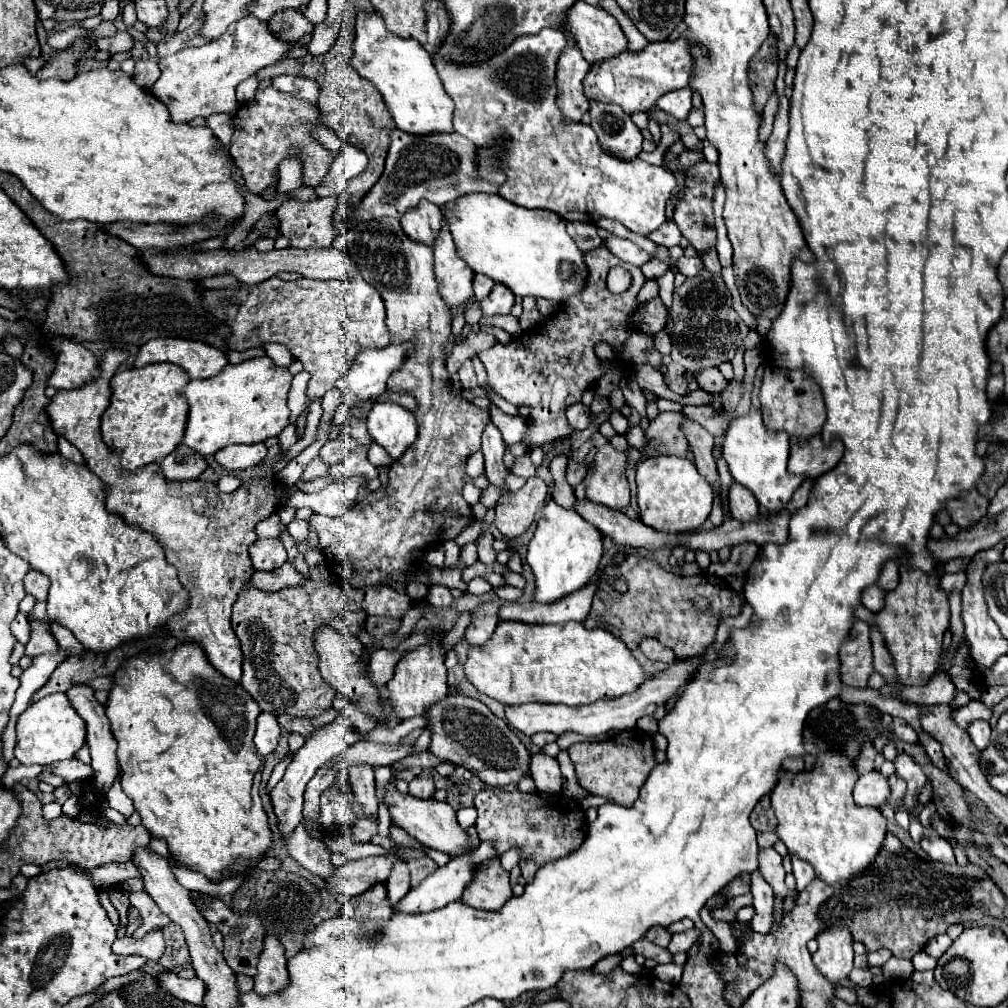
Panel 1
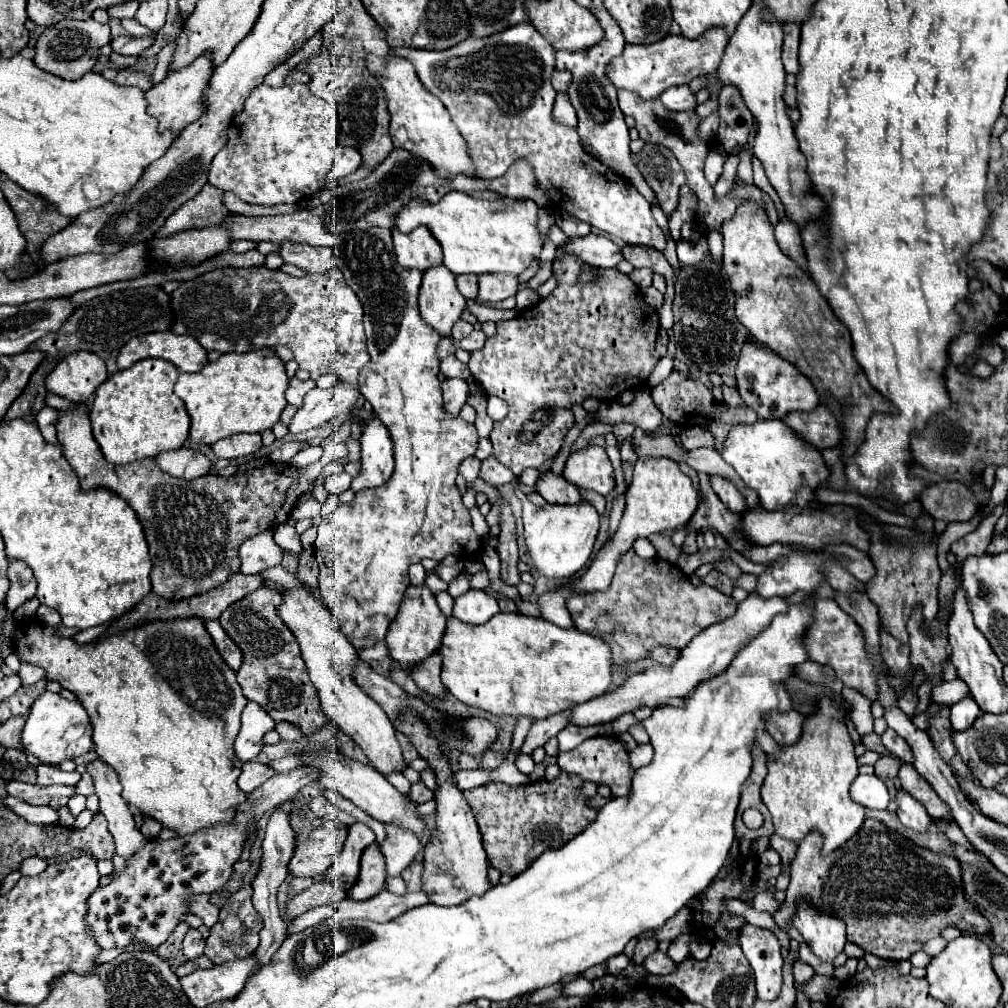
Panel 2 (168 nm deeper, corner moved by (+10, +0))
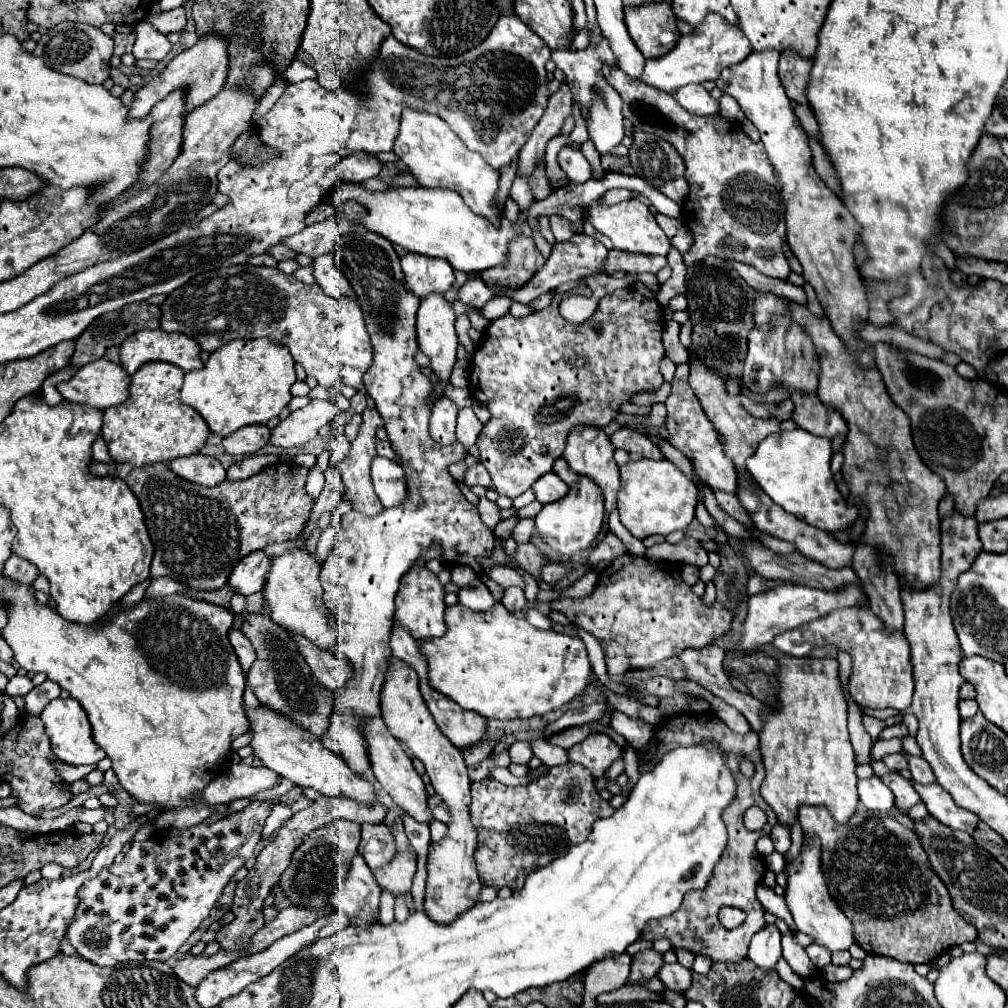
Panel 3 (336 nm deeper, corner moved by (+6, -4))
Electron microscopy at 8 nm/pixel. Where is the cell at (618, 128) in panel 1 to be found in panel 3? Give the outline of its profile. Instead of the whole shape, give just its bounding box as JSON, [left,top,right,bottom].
[551,35,625,155]

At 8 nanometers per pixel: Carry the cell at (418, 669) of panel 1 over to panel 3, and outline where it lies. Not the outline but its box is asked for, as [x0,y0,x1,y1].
[393,565,447,641]

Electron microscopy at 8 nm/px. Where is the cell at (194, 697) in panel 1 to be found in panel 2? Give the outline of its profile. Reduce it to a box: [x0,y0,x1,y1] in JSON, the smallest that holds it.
[13,619,247,835]

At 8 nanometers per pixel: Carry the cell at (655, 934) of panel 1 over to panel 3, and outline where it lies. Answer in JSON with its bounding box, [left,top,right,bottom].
[629,949,663,983]

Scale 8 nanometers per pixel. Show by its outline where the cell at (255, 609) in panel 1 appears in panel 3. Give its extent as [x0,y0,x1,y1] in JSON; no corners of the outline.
[241,613,335,737]

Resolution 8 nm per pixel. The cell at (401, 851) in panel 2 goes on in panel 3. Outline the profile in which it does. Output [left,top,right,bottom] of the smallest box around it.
[379,891,395,923]

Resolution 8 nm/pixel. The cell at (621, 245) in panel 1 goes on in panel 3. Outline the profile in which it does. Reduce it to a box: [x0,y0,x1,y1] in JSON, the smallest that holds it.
[513,233,607,303]

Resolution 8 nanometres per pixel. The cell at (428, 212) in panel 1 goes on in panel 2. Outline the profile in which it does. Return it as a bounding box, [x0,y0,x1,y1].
[391,227,443,271]

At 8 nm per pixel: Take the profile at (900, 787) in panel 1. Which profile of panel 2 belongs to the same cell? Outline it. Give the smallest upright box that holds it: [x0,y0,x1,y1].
[875,755,901,779]

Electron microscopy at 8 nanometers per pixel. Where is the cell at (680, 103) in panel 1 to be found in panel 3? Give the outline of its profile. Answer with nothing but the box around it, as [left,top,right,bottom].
[675,85,719,115]

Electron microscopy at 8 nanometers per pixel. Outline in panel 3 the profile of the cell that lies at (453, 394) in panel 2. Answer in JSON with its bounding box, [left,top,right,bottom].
[429,397,459,443]

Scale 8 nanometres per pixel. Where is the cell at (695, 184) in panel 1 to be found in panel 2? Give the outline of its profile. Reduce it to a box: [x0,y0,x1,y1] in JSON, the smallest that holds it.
[637,143,685,217]

